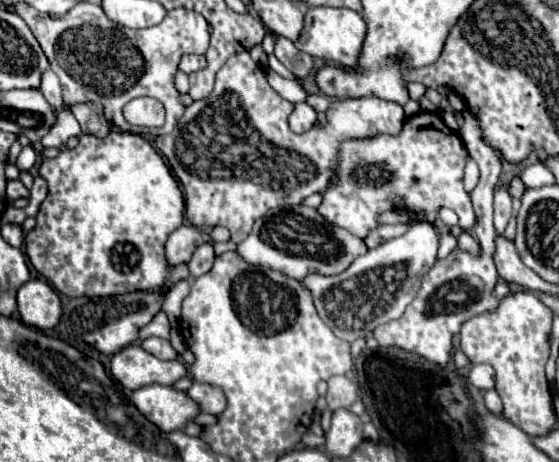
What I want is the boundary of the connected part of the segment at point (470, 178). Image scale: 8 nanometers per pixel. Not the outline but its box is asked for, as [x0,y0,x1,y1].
[464,156,480,192]

